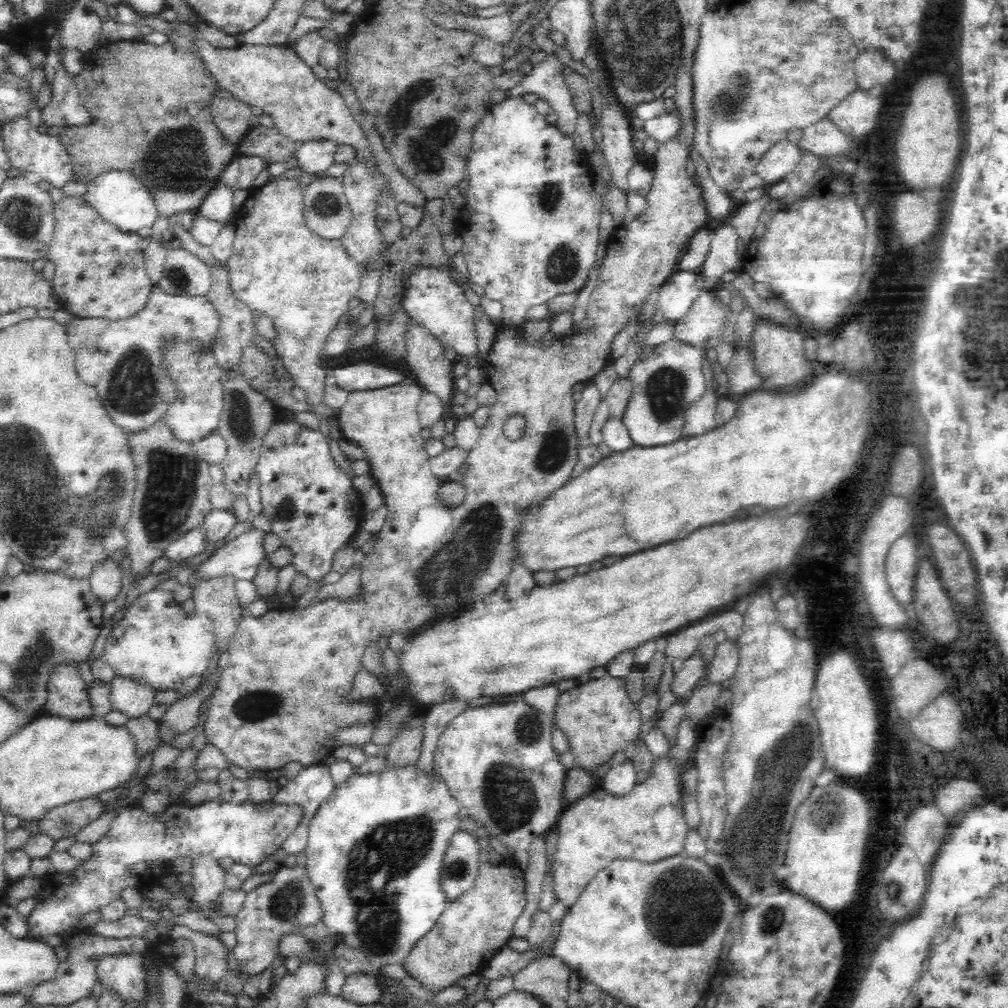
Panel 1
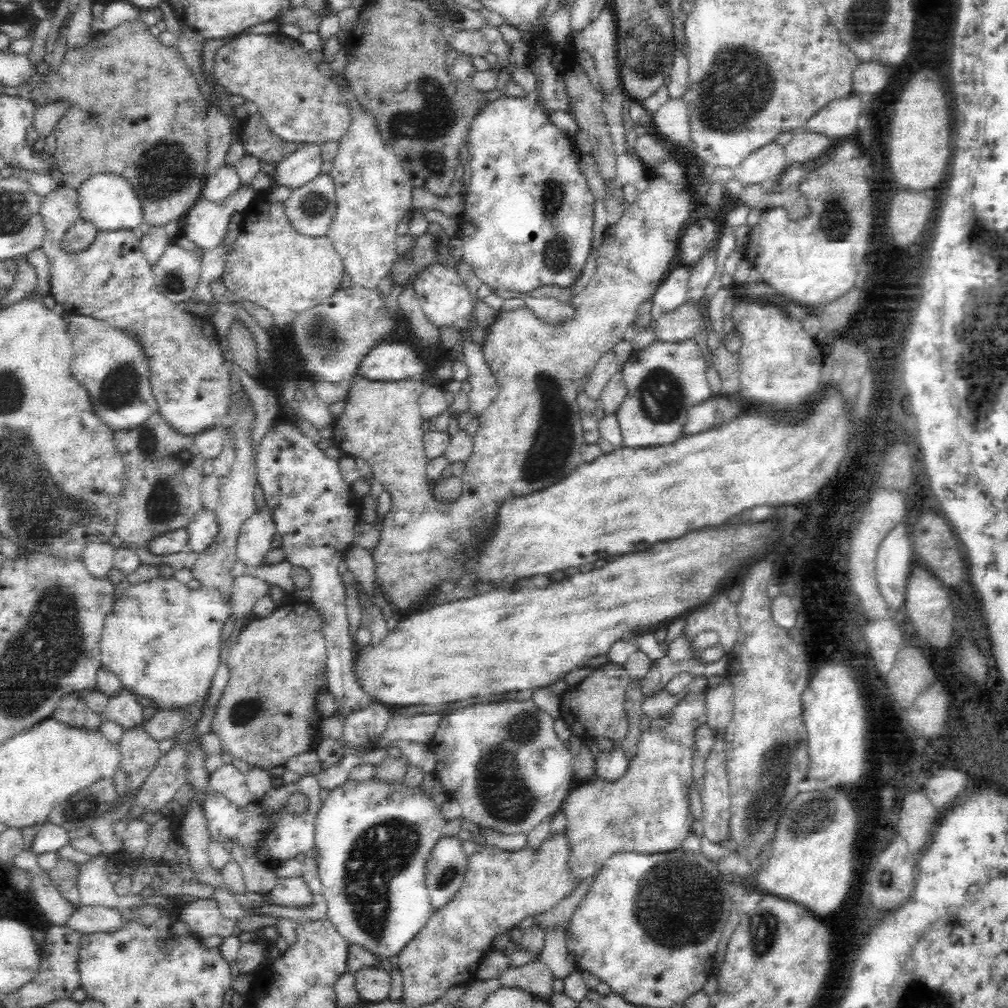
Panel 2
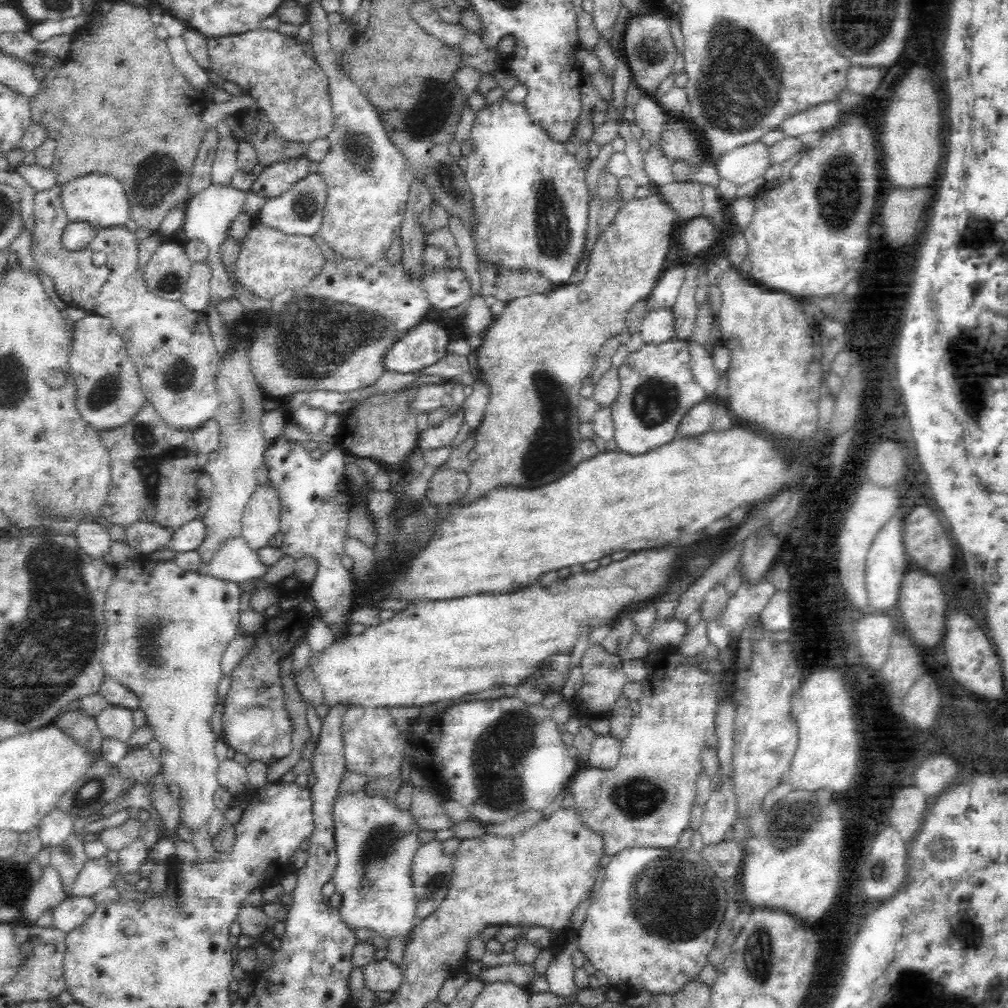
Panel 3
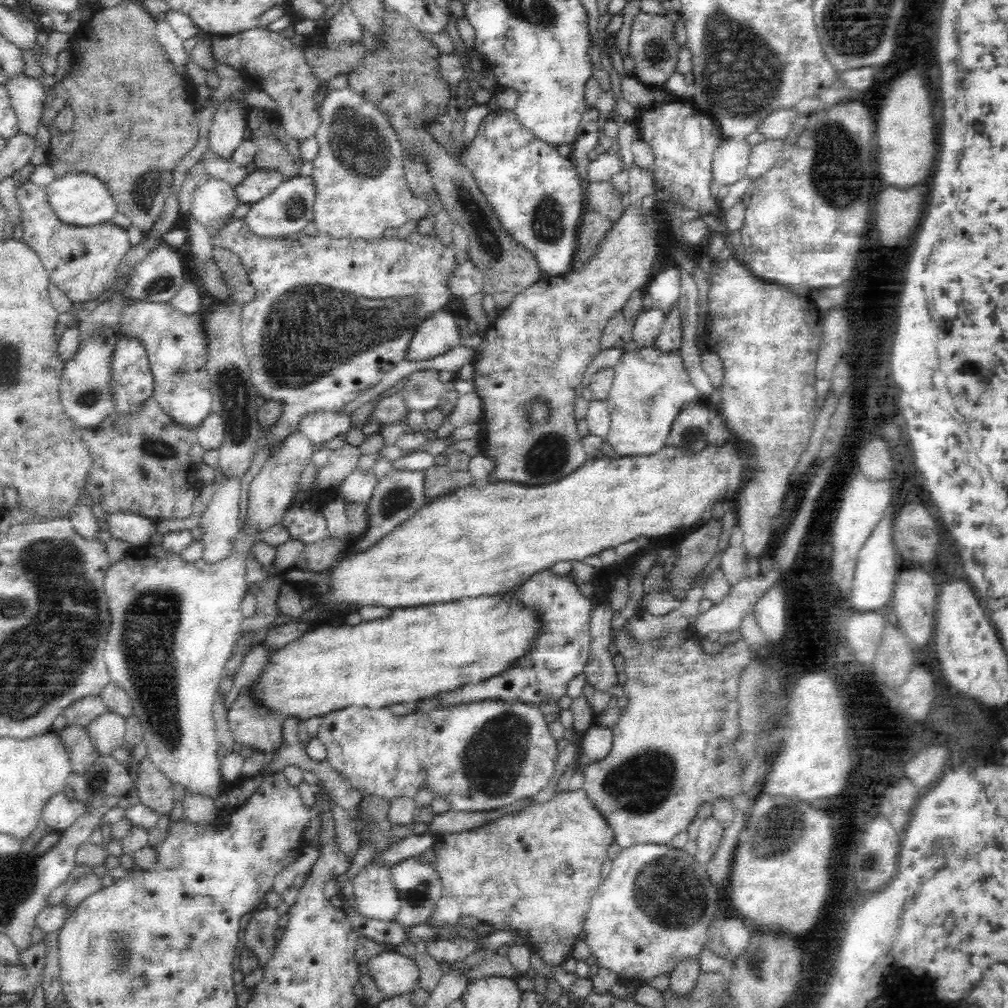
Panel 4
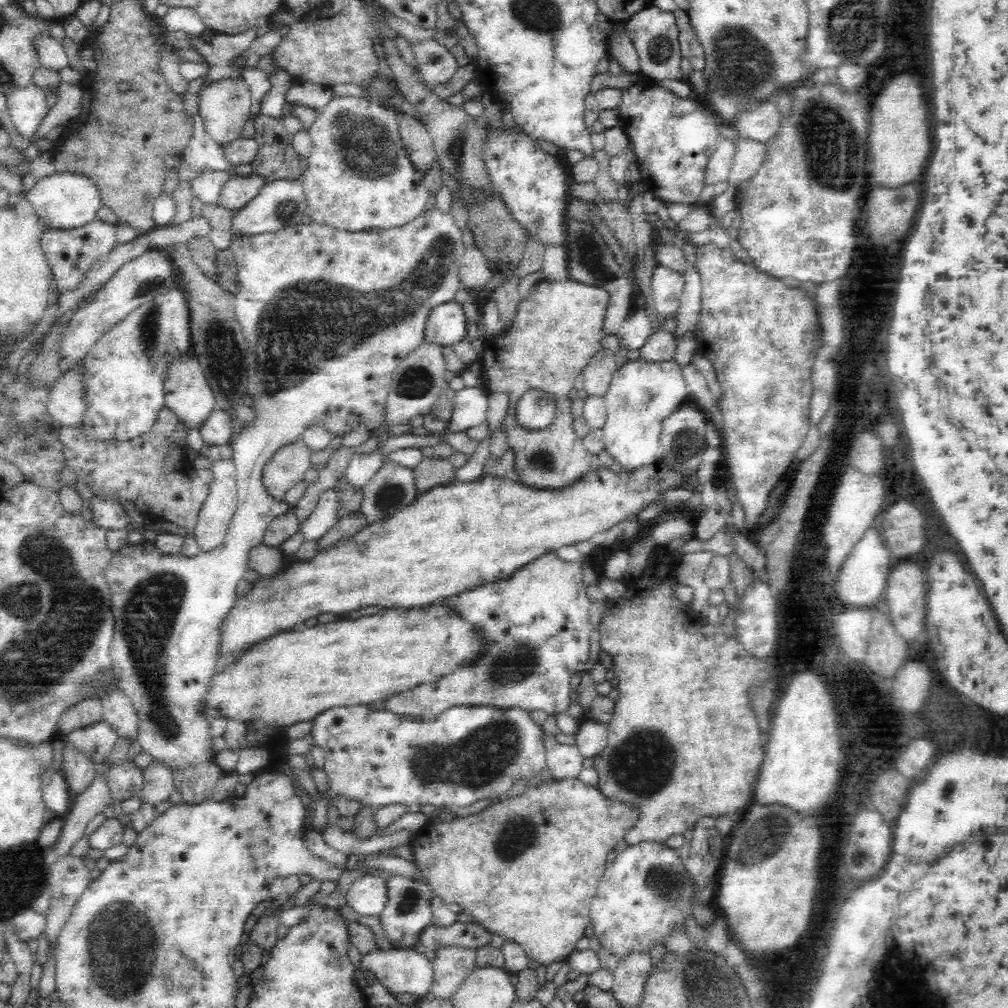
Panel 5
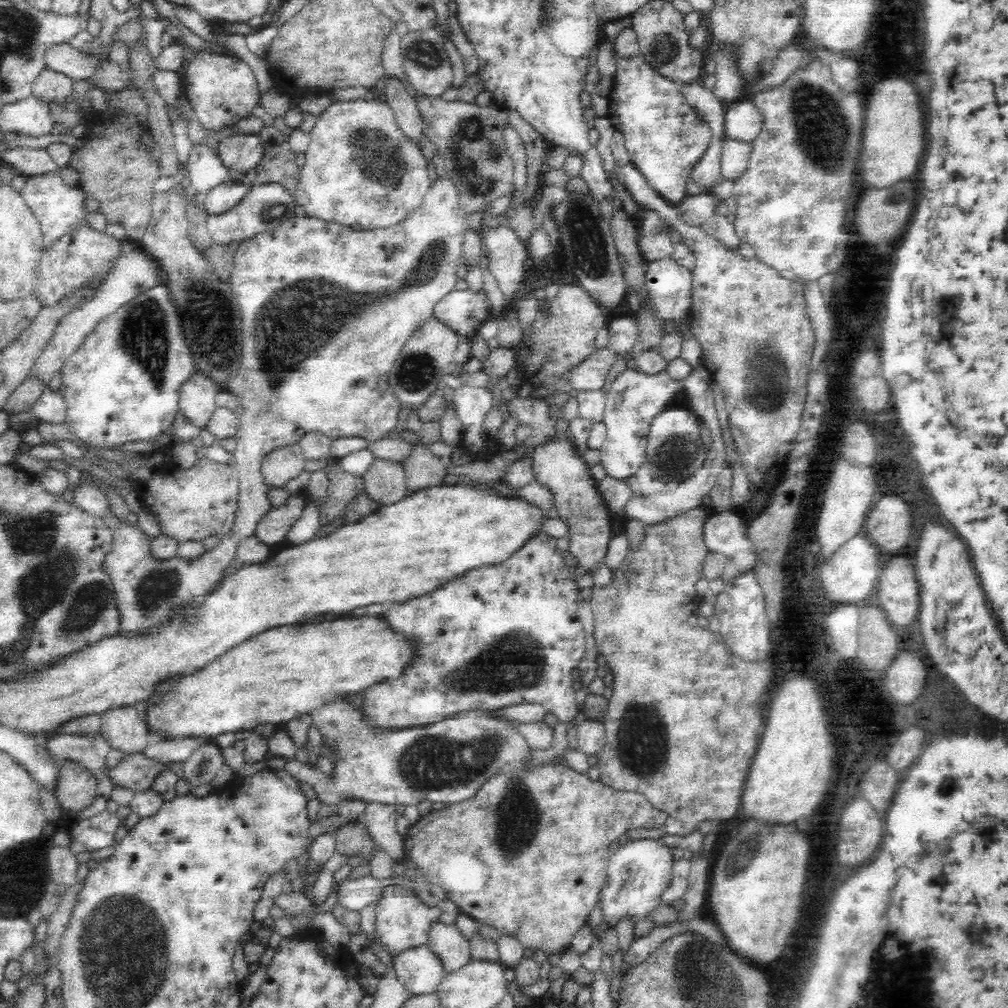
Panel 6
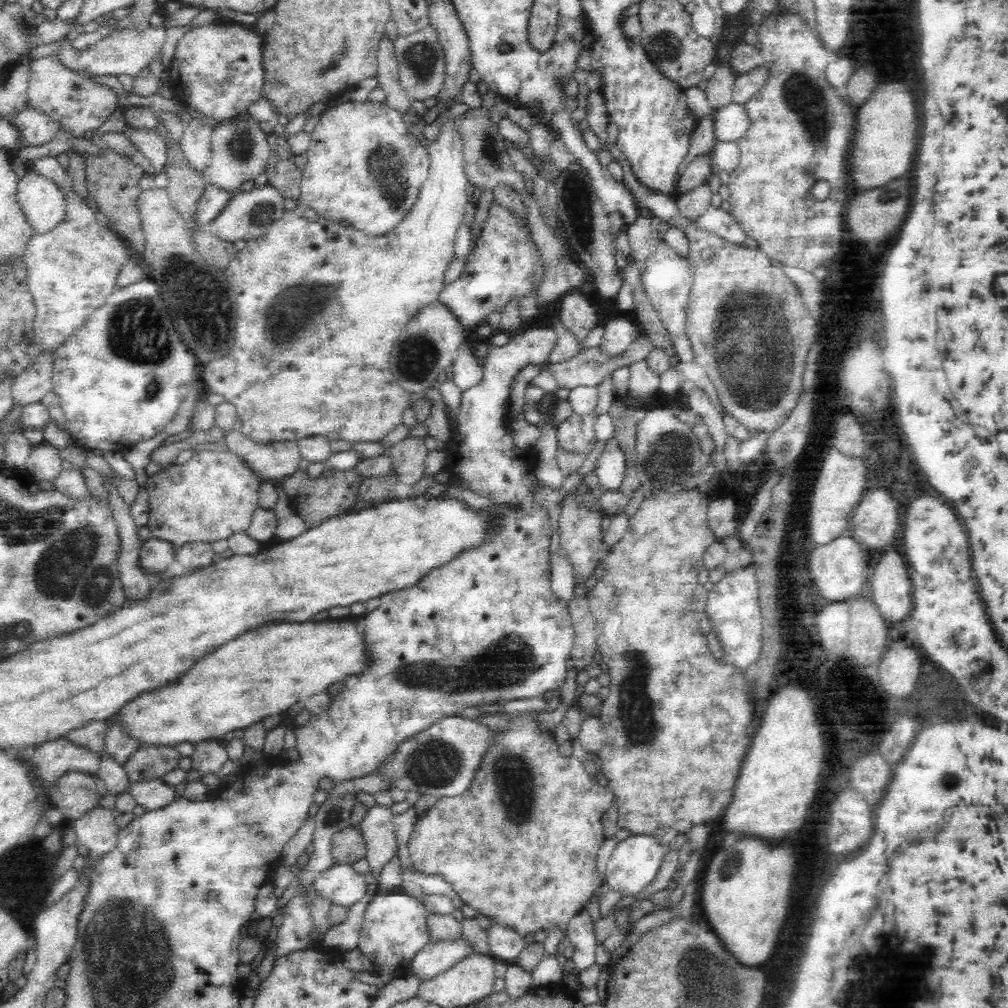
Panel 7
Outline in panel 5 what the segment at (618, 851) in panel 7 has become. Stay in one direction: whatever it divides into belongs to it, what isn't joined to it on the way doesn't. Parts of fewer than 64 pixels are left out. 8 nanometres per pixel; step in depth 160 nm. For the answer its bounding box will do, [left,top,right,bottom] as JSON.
[591,842,695,957]

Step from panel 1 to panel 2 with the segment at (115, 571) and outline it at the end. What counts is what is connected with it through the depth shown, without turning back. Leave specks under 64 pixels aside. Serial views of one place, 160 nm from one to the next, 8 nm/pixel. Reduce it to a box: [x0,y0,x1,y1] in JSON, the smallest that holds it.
[81,536,114,577]

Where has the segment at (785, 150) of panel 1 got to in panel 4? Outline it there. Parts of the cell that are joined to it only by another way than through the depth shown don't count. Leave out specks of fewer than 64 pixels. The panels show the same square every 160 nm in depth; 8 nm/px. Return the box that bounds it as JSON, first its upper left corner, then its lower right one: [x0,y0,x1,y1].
[711,138,749,185]

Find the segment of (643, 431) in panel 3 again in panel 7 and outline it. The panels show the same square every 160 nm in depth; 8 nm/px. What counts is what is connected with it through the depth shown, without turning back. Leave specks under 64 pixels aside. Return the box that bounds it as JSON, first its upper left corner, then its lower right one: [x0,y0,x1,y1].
[594,439,624,491]

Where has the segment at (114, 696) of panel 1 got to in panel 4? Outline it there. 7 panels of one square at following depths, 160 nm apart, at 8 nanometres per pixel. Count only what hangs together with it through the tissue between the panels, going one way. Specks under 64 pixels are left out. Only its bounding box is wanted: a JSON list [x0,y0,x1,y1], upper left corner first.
[84,710,125,755]

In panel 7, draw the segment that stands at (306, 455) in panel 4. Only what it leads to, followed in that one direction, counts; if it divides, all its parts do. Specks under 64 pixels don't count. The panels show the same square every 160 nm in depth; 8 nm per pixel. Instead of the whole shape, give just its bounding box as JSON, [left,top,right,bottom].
[225,430,304,480]

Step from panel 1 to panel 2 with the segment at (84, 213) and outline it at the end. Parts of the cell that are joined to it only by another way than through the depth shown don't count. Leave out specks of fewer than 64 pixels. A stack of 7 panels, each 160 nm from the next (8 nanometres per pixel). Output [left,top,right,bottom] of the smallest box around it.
[39,185,231,435]

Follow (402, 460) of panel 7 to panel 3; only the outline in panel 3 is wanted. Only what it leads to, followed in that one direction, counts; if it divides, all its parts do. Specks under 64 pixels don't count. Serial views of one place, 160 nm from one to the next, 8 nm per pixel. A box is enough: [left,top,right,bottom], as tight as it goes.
[426,469,470,507]

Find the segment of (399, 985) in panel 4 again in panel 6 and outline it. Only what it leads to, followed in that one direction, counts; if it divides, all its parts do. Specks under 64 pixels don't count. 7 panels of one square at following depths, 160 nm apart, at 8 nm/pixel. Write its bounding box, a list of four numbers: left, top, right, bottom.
[393,944,446,994]

